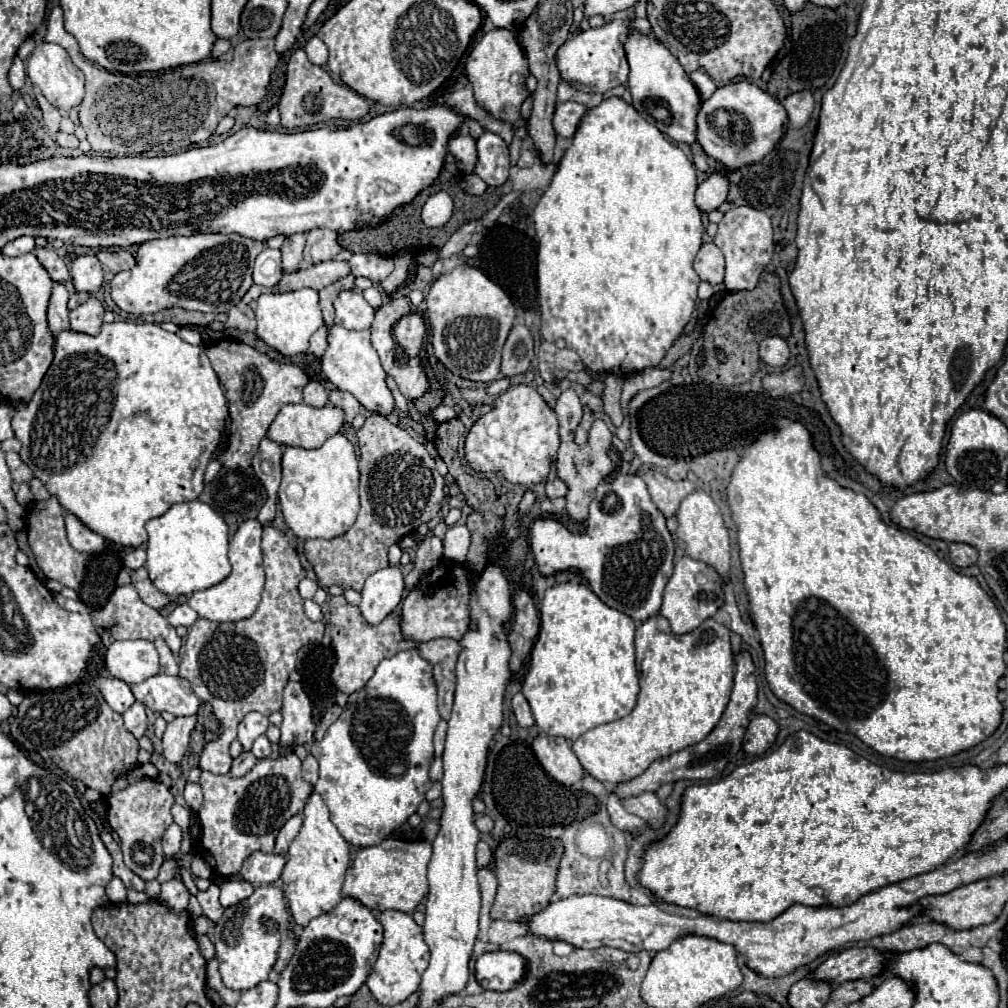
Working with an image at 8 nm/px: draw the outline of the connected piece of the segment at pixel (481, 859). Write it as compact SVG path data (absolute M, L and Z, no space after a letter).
M478 842L478 852L476 852L476 860L478 860L478 866L482 868L482 866L488 866L490 864L490 860L492 860L492 850L488 848L488 844L486 842Z

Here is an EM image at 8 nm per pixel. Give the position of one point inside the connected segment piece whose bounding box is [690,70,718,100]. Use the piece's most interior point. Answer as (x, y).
(706, 86)

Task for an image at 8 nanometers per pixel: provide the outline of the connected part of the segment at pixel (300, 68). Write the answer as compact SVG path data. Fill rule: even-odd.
M298 48L298 50L294 50L294 54L288 60L286 84L284 84L278 108L280 108L282 128L292 130L292 128L308 128L308 126L316 126L322 122L338 120L340 116L342 116L342 120L354 122L368 114L370 104L364 96L358 96L358 92L354 92L346 84L336 82L322 66L312 64L306 56L306 50Z

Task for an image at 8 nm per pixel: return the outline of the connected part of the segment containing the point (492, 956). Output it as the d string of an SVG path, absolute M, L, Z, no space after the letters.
M486 952L476 960L476 980L484 990L512 990L526 972L526 962L516 952Z

